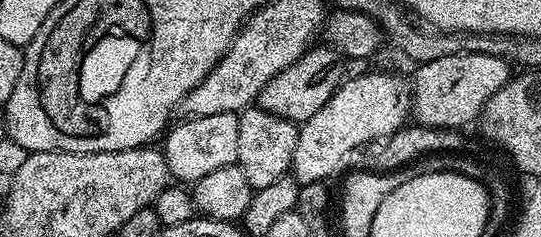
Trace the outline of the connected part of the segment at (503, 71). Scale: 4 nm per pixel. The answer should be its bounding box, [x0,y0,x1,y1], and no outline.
[412,52,512,129]

